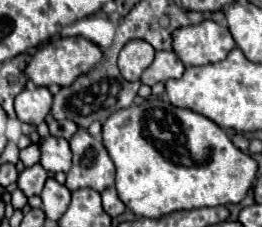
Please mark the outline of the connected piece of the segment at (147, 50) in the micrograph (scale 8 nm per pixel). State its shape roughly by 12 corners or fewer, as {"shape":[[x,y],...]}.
{"shape":[[130,41],[120,51],[118,69],[126,81],[140,81],[154,61],[152,45]]}

